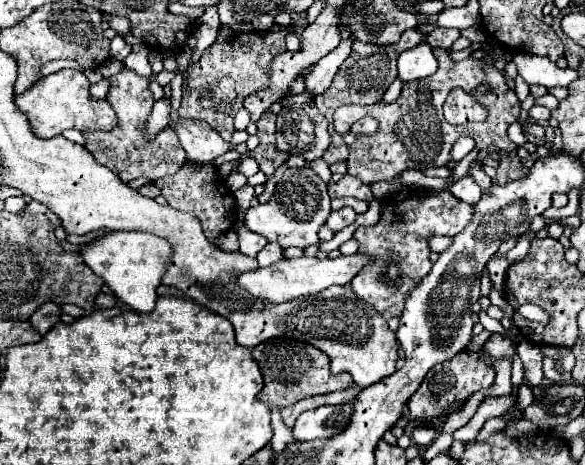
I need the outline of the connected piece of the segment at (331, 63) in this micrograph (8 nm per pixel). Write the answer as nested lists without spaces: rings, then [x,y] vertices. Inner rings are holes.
[[[344,36],[342,42],[338,44],[336,50],[332,50],[330,54],[326,54],[324,58],[320,58],[320,62],[316,62],[312,66],[312,70],[308,72],[306,76],[306,92],[304,94],[298,94],[298,96],[290,96],[290,98],[284,98],[284,106],[290,106],[290,104],[302,104],[304,100],[308,100],[308,96],[318,96],[322,94],[334,80],[338,68],[342,66],[342,62],[350,56],[352,52],[352,36]]]

